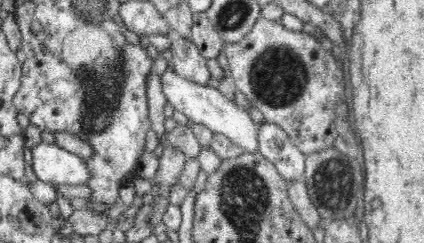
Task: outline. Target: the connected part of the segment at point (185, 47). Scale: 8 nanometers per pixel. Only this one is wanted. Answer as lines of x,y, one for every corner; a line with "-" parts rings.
174,36
171,42
171,62
176,73
185,79
202,86
209,81
210,73
206,59
200,54
199,48
184,36

